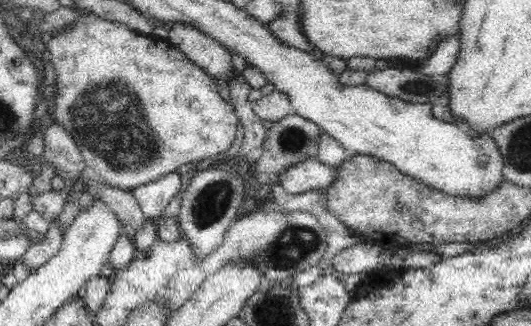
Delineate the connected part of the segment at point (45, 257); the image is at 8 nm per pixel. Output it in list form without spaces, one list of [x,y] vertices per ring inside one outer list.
[[[55,220],[50,223],[49,232],[38,244],[31,244],[24,252],[21,252],[19,263],[27,267],[28,275],[34,274],[39,266],[47,263],[57,255],[62,245],[61,230]]]

